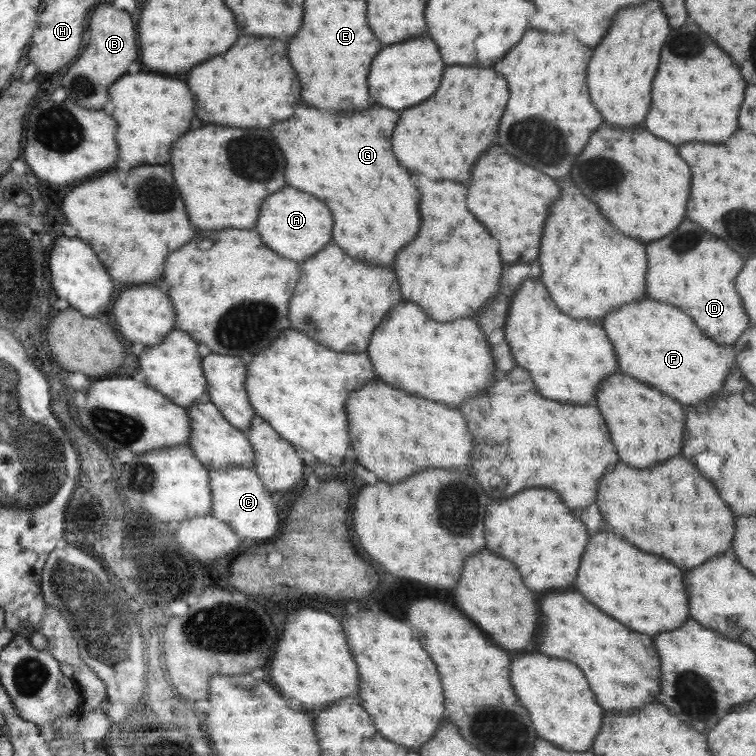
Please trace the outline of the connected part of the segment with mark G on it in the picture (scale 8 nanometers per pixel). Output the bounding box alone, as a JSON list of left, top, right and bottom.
[270,104,420,266]

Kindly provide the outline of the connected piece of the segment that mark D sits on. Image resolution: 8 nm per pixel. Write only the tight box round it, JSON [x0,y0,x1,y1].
[646,220,751,345]

